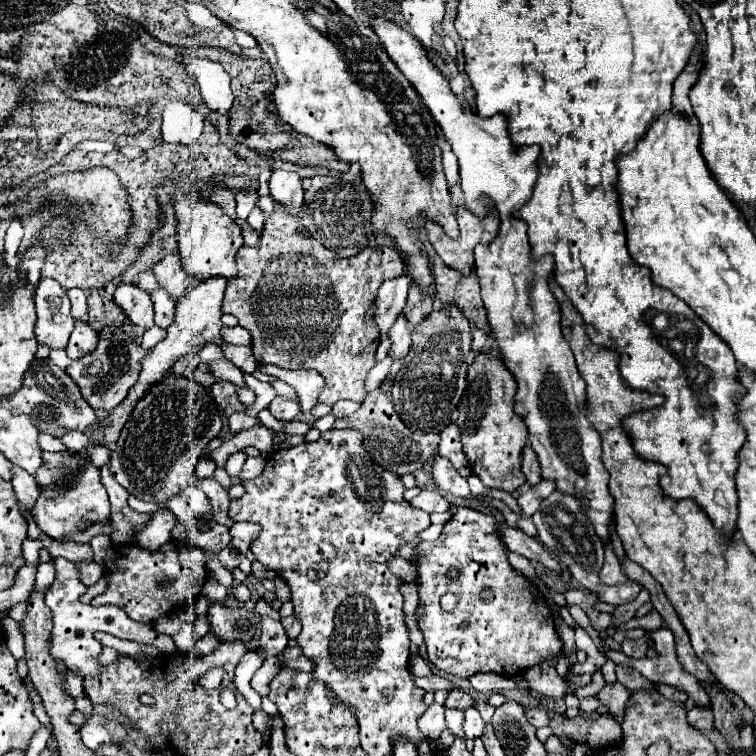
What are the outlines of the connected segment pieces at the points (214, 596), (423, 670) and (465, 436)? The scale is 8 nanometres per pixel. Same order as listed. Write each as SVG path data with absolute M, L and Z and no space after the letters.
M208 579L208 583L204 585L202 593L204 593L212 603L214 603L214 601L222 601L222 599L226 597L228 589L226 589L224 585L220 585L216 579Z
M420 654L410 655L408 665L410 667L411 673L415 677L429 675L431 673L430 667L428 666L425 659Z
M480 351L474 355L468 367L466 381L468 387L458 405L458 427L472 473L478 475L488 487L514 493L526 481L520 469L520 457L528 435L528 427L516 417L516 411L512 409L512 401L516 397L516 379L512 379L512 373L504 369L504 361L500 361L498 351Z

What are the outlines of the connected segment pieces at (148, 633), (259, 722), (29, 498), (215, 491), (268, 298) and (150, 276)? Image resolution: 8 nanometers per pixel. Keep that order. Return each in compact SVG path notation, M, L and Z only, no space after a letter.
M56 557L54 563L56 563L56 579L46 589L46 605L52 611L50 653L56 661L62 661L68 671L78 673L84 679L100 675L102 665L98 661L98 655L102 651L102 645L92 635L94 635L94 631L102 631L102 627L104 627L104 631L118 635L118 619L120 619L120 635L140 635L142 643L152 643L158 649L162 649L162 653L174 653L176 645L174 645L172 637L156 633L152 629L152 625L142 625L142 623L136 625L136 621L132 621L122 609L118 609L118 607L94 607L94 605L80 603L80 595L86 593L86 585L80 581L80 573L76 569L76 563L72 563L64 557Z
M262 709L256 710L253 715L253 724L256 729L262 734L264 745L269 747L269 729L267 727L267 721L269 716Z
M18 465L12 467L12 487L16 491L16 499L30 511L34 497L38 497L38 489L34 483L34 477L30 473L24 473Z
M206 477L202 481L194 481L210 499L212 503L212 513L214 513L214 519L220 521L222 525L230 527L232 525L232 519L228 517L228 505L230 505L230 497L228 497L228 491L214 479L214 477Z
M276 205L264 223L260 245L242 245L236 253L238 277L228 283L222 311L236 315L240 325L252 333L252 351L258 363L270 363L288 369L316 369L326 379L324 391L318 397L322 403L334 405L340 399L362 403L366 397L366 375L374 367L376 349L380 343L380 331L372 319L366 321L366 311L374 303L382 281L402 273L402 259L392 247L366 247L356 257L342 259L316 239L308 237L300 221L300 213L298 217L292 217L284 205Z
M148 267L146 271L140 271L138 273L138 285L144 289L144 291L152 291L152 289L156 289L156 275L154 275L154 271L152 271L152 267Z

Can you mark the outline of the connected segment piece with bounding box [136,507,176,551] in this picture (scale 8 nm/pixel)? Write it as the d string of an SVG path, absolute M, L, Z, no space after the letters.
M162 507L160 513L156 513L156 515L148 521L146 529L136 535L136 543L138 543L142 549L156 551L156 549L160 549L160 547L164 547L166 543L172 541L170 531L172 531L174 525L176 525L174 515L172 515L166 507Z

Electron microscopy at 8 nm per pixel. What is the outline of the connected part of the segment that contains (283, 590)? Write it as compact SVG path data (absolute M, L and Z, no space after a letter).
M277 575L276 580L274 580L274 583L276 587L276 597L283 603L291 601L291 592L286 581L281 576Z

